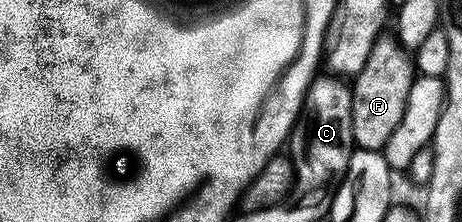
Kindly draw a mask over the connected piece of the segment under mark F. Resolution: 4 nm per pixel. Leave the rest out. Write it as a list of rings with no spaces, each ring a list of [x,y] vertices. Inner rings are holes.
[[[379,36],[374,46],[368,51],[368,57],[362,70],[356,74],[352,81],[352,135],[355,146],[359,149],[385,150],[388,143],[388,135],[396,129],[396,123],[404,117],[404,107],[408,103],[408,91],[412,87],[416,76],[416,66],[411,54],[407,52],[397,36]]]

